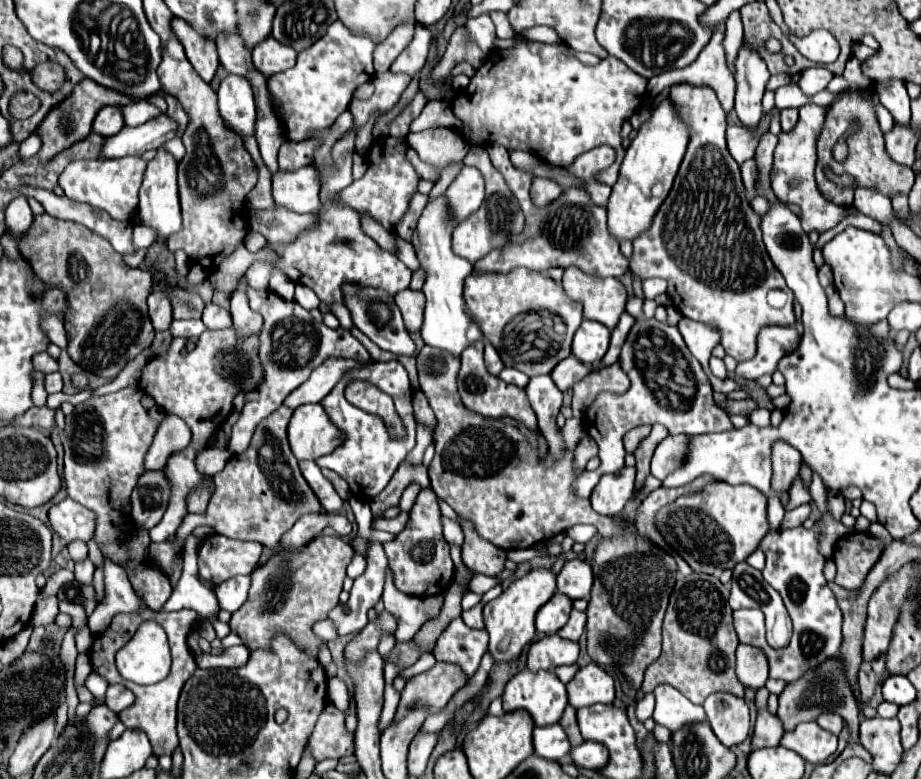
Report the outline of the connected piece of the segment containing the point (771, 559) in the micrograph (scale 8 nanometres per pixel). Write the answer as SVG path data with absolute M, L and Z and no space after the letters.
M822 518L816 520L812 528L798 526L790 530L770 530L760 542L760 550L766 554L766 568L762 570L762 574L766 582L784 598L784 604L794 624L790 644L776 650L766 642L764 616L760 610L734 612L734 628L740 642L766 650L770 662L770 678L784 680L786 684L800 680L806 670L818 668L822 662L836 658L842 644L842 610L838 608L836 596L824 578L826 558L820 554L820 526Z

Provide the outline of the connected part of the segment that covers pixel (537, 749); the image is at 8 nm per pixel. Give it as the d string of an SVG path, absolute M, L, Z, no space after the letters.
M560 724L534 728L534 754L548 760L558 760L568 752L570 752L570 742Z

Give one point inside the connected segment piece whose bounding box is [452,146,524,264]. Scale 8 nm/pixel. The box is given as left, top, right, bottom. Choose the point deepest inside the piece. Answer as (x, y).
(499, 213)

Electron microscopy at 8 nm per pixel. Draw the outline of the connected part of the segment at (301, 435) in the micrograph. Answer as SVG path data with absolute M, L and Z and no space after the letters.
M304 404L294 410L288 424L288 440L298 460L316 460L334 452L346 438L322 404Z

